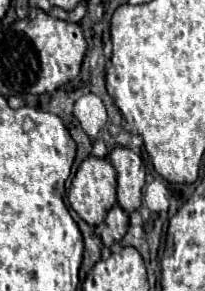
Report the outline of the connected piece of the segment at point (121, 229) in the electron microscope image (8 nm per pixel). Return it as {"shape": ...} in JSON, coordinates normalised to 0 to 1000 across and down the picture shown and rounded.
{"shape":[[[566,698],[527,739],[517,739],[517,759],[488,787],[488,814],[507,828],[507,842],[546,842],[556,828],[585,828],[624,794],[624,732]]]}

